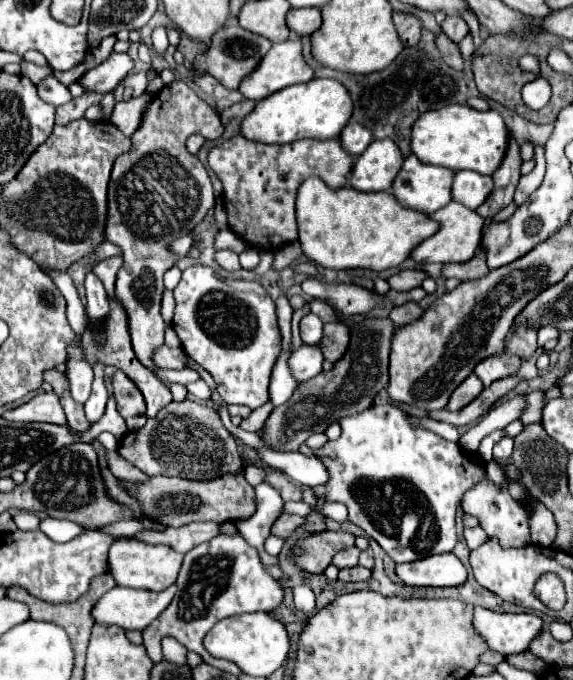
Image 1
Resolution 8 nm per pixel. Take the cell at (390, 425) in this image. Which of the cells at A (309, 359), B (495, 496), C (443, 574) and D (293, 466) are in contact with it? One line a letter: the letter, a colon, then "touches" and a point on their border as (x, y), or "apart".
A: apart
B: touches (470, 488)
C: touches (424, 557)
D: touches (322, 463)

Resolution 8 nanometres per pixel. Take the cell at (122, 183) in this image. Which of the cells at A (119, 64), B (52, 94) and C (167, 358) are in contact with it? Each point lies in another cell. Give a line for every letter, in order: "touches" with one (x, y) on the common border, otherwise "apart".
A: apart
B: apart
C: touches (151, 355)

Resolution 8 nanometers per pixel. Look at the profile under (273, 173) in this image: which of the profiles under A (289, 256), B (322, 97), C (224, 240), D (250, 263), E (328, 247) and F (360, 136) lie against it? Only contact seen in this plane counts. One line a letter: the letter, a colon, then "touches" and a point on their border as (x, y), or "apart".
A: touches (285, 245)
B: touches (286, 143)
C: touches (238, 235)
D: touches (254, 247)
E: touches (297, 191)
F: touches (343, 149)

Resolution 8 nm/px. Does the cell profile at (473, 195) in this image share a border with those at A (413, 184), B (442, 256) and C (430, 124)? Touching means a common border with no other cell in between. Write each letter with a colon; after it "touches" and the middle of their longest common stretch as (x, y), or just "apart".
A: touches (451, 186)
B: touches (463, 205)
C: touches (474, 171)

